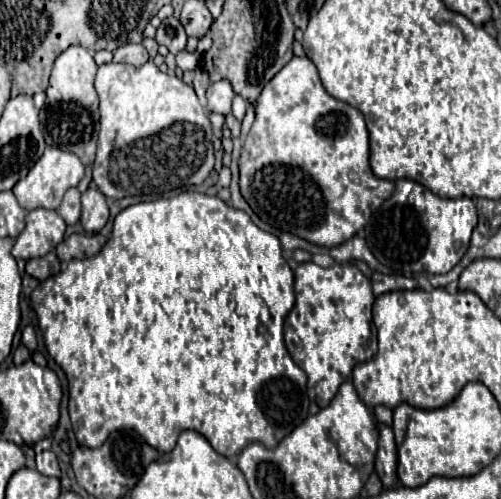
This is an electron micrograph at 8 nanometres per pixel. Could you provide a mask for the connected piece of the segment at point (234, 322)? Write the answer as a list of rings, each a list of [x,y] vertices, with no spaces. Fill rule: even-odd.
[[[185,191],[171,199],[137,203],[123,209],[115,217],[111,239],[97,255],[87,259],[71,259],[67,267],[55,275],[55,279],[47,277],[39,283],[39,287],[31,291],[31,309],[37,315],[45,347],[55,363],[65,371],[69,381],[69,417],[79,445],[93,449],[99,447],[113,431],[127,429],[139,433],[153,449],[169,453],[177,443],[179,431],[199,427],[199,433],[213,445],[213,449],[229,459],[235,459],[243,451],[243,447],[253,441],[259,441],[265,447],[275,447],[287,433],[291,433],[291,429],[301,425],[307,417],[307,375],[301,367],[293,363],[283,343],[283,321],[293,309],[293,303],[293,271],[281,255],[279,239],[253,225],[245,211],[229,207],[219,197],[209,197],[197,191]],[[261,325],[267,329],[265,335],[259,333]]]

